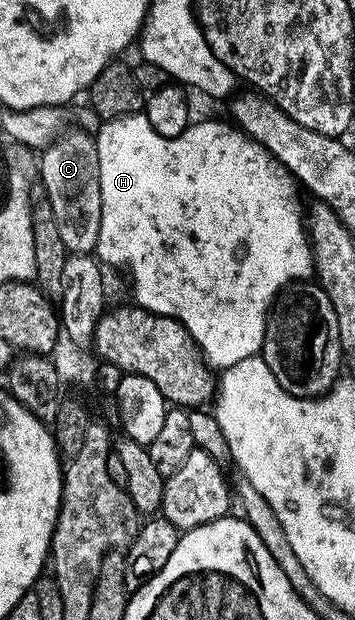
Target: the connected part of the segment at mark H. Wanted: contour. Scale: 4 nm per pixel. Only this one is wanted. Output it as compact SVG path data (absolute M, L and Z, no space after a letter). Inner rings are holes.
M135 114L107 119L96 132L100 158L100 238L96 249L97 259L106 266L111 264L114 268L130 268L130 284L138 299L135 300L137 307L179 320L202 349L206 363L214 370L236 366L236 362L244 362L244 358L259 355L274 301L291 282L306 282L315 275L314 249L310 234L306 231L304 204L302 208L298 201L299 189L295 181L261 144L254 143L237 127L227 124L221 124L218 120L202 120L199 124L198 121L191 123L178 136L162 136L155 121L150 121L146 114Z

